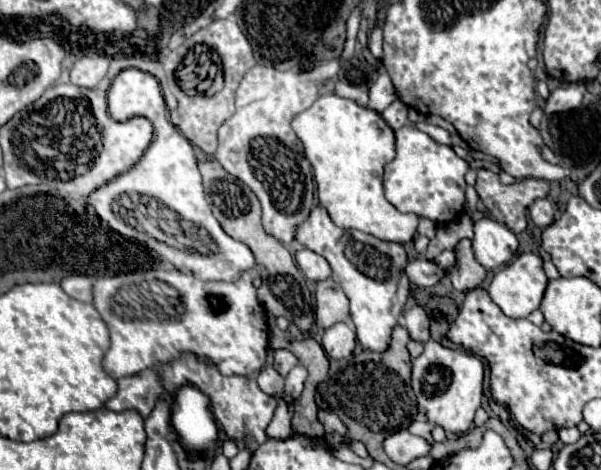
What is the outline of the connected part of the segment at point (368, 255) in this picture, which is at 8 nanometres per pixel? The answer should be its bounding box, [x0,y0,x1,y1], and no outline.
[295,205,407,351]

